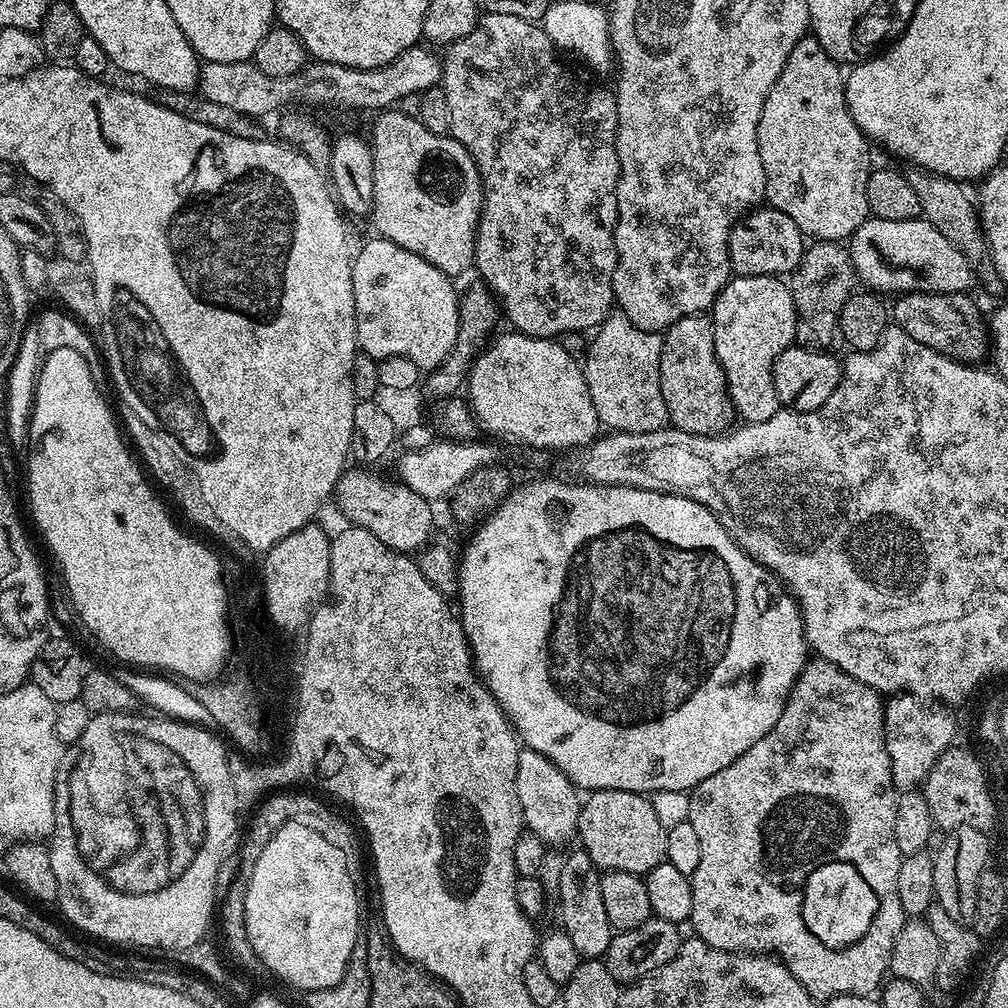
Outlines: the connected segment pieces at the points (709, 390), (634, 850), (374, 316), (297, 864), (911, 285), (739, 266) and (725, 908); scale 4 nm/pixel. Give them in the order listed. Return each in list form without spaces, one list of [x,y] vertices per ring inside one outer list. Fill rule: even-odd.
[[[707,315],[678,318],[663,333],[660,385],[671,427],[695,436],[718,436],[734,424],[728,383],[714,350],[714,330]]]
[[[602,790],[592,792],[581,803],[578,818],[578,840],[582,849],[593,860],[596,867],[604,872],[629,872],[635,876],[644,876],[654,866],[658,866],[665,859],[666,829],[662,822],[658,822],[654,814],[654,806],[650,806],[648,796],[638,792],[626,790]]]
[[[372,238],[352,261],[356,342],[359,351],[378,361],[387,356],[410,358],[421,370],[437,368],[456,345],[460,329],[458,288],[442,270],[402,250],[394,242]]]
[[[290,820],[273,833],[246,880],[244,932],[258,960],[269,973],[296,988],[305,988],[308,994],[342,982],[354,942],[362,935],[360,900],[344,852],[341,845],[332,844],[312,826]]]
[[[869,218],[858,226],[858,230],[850,237],[852,265],[856,271],[859,283],[865,289],[877,294],[907,294],[909,292],[962,292],[967,293],[974,280],[974,269],[967,258],[942,235],[929,220],[877,220]]]
[[[761,206],[748,213],[742,220],[737,220],[728,235],[728,261],[737,276],[778,276],[787,277],[804,257],[806,237],[794,226],[794,218],[782,214],[782,210],[771,206]]]
[[[809,659],[801,670],[800,677],[794,682],[786,706],[772,729],[762,738],[758,738],[754,746],[746,750],[746,754],[730,762],[730,766],[718,770],[718,774],[710,774],[710,778],[706,778],[690,792],[688,821],[690,826],[694,826],[702,845],[702,859],[698,861],[698,870],[694,870],[690,878],[694,890],[694,910],[691,920],[696,936],[706,941],[711,948],[723,952],[750,952],[775,956],[788,967],[794,978],[798,978],[798,982],[802,982],[804,989],[820,1002],[827,1002],[833,996],[872,996],[881,987],[889,971],[888,959],[892,957],[894,942],[906,923],[902,902],[898,902],[898,866],[902,857],[898,850],[898,842],[894,838],[898,792],[892,782],[892,767],[886,746],[868,746],[870,689],[870,686],[858,682],[850,674],[831,664],[829,660]],[[816,870],[826,872],[826,876],[818,876],[818,888],[810,888],[810,898],[818,898],[816,904],[818,908],[814,908],[816,916],[810,918],[810,922],[814,920],[812,930],[812,926],[806,924],[806,878]]]

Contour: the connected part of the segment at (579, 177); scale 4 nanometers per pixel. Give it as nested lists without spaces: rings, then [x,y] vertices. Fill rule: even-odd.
[[[484,12],[477,20],[474,30],[466,38],[447,49],[448,57],[442,60],[442,87],[446,103],[450,106],[450,135],[474,158],[480,171],[480,185],[484,187],[484,205],[480,207],[480,224],[476,227],[475,271],[480,271],[479,279],[488,285],[495,295],[503,315],[513,329],[525,336],[560,338],[563,332],[584,332],[599,328],[604,317],[614,308],[612,283],[616,269],[616,191],[620,177],[620,159],[616,149],[618,130],[618,106],[616,97],[604,88],[592,88],[587,92],[576,81],[576,76],[560,61],[561,53],[552,39],[544,33],[539,23],[514,18],[514,14],[494,14]]]

